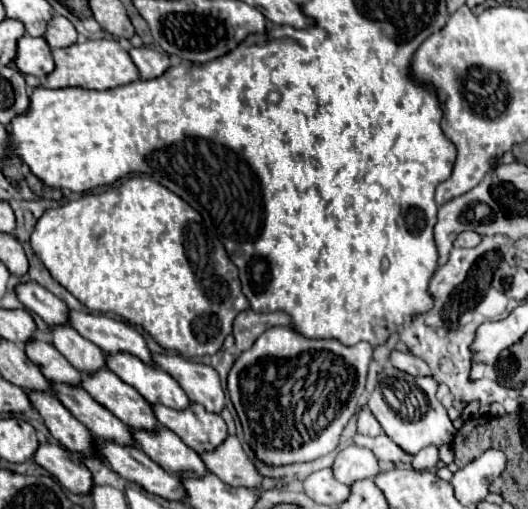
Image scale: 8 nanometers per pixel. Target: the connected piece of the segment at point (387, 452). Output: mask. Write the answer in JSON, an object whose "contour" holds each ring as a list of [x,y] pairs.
{"contour":[[[357,433],[355,443],[359,447],[367,447],[373,451],[373,455],[379,461],[393,461],[393,463],[411,463],[411,457],[405,457],[405,453],[401,453],[401,449],[397,449],[397,443],[389,441],[387,435],[379,435],[379,437],[365,437],[361,433]]]}

